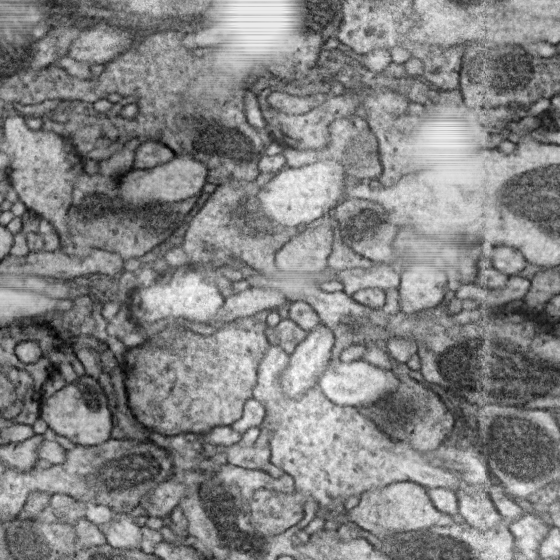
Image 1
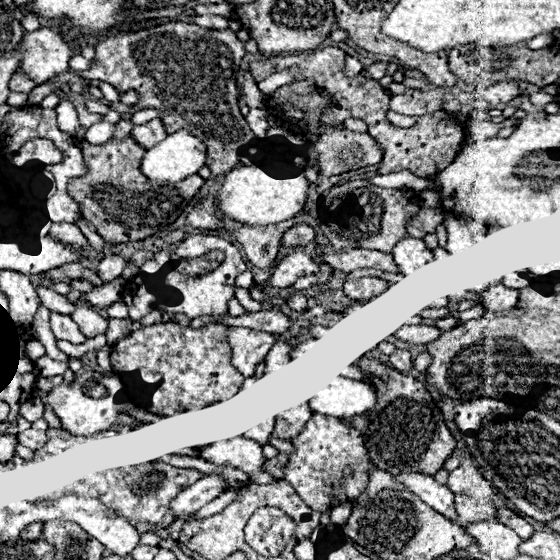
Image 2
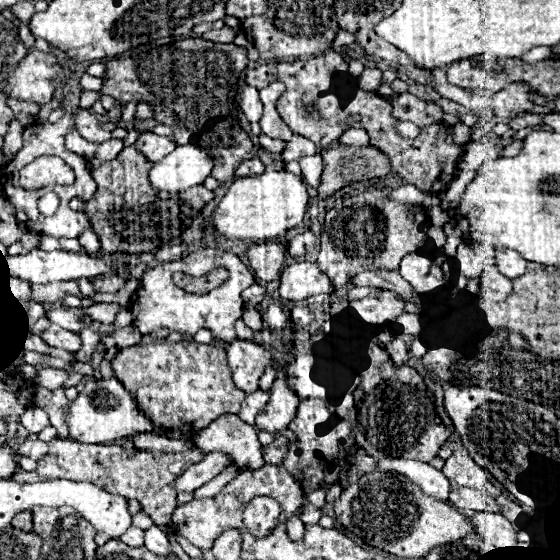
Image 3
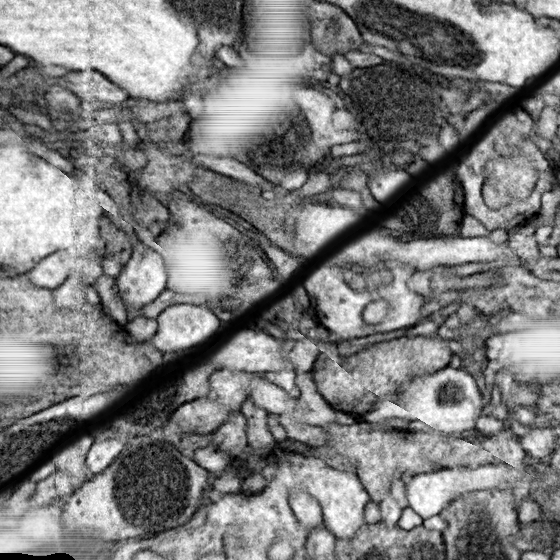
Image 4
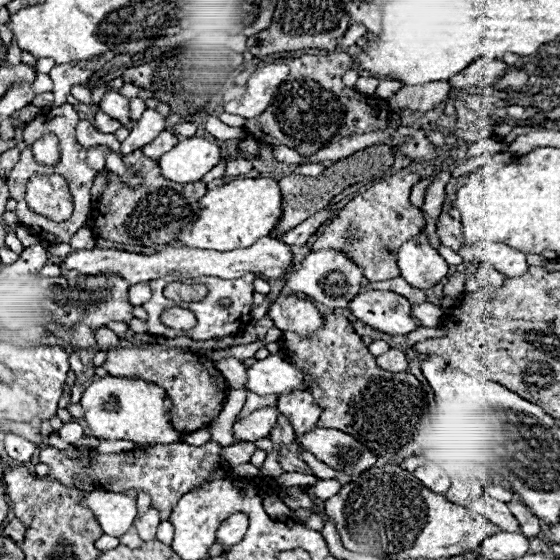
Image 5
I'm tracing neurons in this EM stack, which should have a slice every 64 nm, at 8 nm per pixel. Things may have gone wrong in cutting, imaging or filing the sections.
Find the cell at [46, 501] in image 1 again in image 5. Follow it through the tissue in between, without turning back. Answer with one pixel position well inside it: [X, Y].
[14, 530]

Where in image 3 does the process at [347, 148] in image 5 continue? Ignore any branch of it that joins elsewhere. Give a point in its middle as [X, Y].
[351, 138]

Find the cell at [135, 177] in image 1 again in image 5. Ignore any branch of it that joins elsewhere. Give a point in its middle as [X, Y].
[188, 162]

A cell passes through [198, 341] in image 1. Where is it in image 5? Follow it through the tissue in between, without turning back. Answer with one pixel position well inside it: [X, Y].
[198, 392]

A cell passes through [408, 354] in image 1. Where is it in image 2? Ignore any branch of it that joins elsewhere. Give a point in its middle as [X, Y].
[402, 360]

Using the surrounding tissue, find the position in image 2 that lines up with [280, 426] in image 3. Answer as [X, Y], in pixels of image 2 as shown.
[287, 443]

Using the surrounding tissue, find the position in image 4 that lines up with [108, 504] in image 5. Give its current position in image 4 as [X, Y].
[432, 485]

